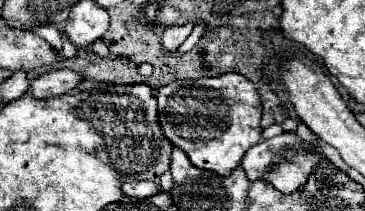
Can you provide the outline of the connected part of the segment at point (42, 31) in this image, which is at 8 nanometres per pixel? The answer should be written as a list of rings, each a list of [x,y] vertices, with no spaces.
[[[37,26],[33,32],[45,38],[55,52],[61,52],[61,32],[57,26]]]

